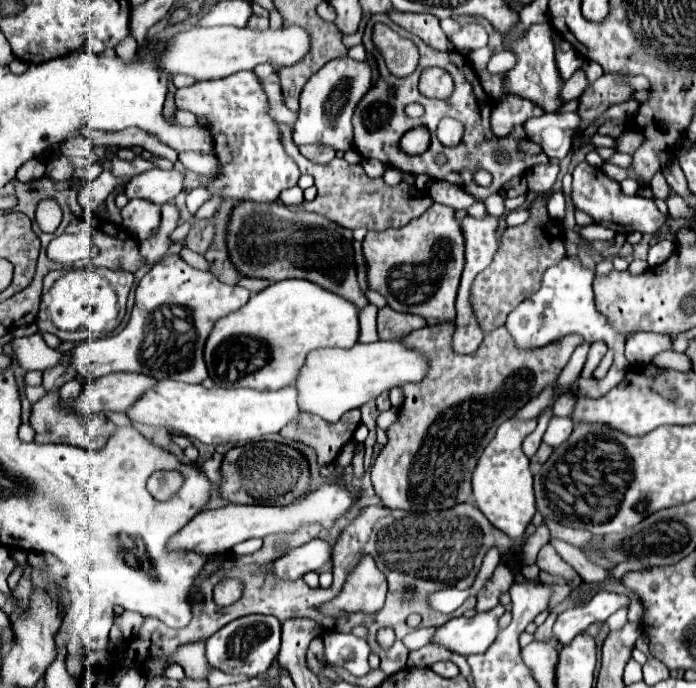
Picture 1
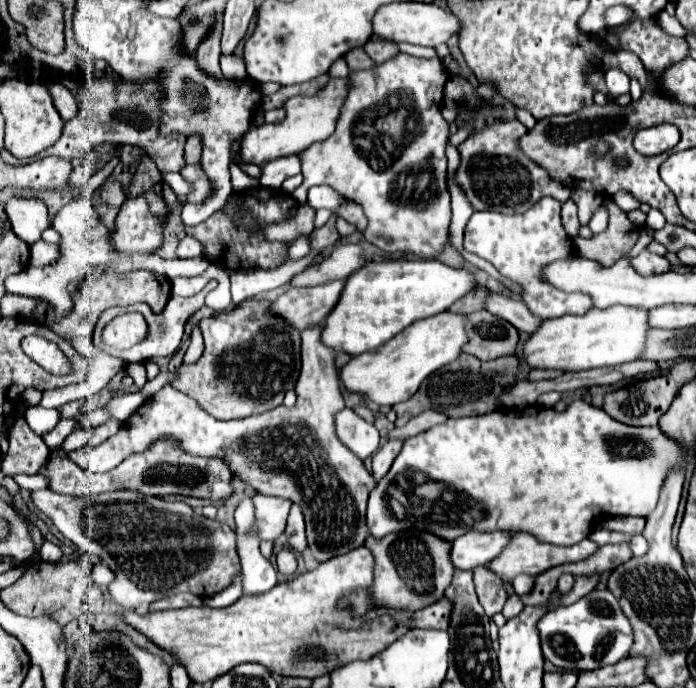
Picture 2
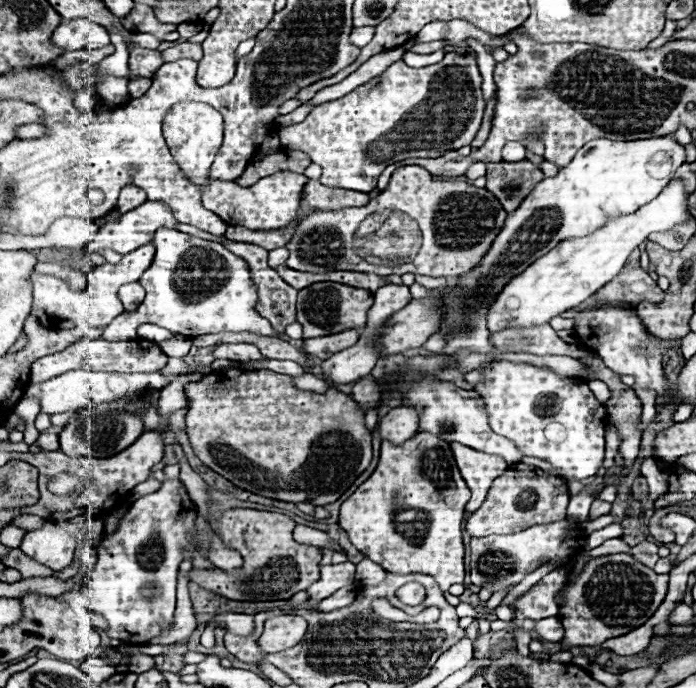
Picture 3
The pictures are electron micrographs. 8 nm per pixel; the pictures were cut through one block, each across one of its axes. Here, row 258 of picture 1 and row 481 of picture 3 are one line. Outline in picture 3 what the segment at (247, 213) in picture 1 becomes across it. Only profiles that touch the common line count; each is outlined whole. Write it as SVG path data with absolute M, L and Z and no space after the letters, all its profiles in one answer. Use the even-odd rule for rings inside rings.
M226 368L226 370L214 370L200 382L186 386L186 396L190 398L190 408L186 414L186 430L188 430L188 436L190 436L196 456L208 468L212 468L214 472L218 472L220 476L224 476L226 480L230 480L232 484L236 484L248 492L268 496L274 500L284 500L284 502L310 502L314 506L326 506L326 504L336 502L350 488L350 484L368 468L368 464L372 460L372 434L364 426L364 414L356 406L356 402L340 390L332 388L332 390L326 390L326 394L314 394L314 392L294 388L290 376L286 376L286 374L274 374L270 370L238 374L238 368Z

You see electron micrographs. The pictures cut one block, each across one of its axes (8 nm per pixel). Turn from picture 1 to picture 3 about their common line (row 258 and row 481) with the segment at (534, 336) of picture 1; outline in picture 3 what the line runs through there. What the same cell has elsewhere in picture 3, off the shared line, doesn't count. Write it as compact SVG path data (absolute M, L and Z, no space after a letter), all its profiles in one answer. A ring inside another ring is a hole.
M492 362L482 372L486 380L476 390L486 400L490 426L496 434L510 438L524 456L546 460L556 470L564 470L566 484L596 476L604 460L604 430L608 422L606 408L594 398L588 382L512 362Z

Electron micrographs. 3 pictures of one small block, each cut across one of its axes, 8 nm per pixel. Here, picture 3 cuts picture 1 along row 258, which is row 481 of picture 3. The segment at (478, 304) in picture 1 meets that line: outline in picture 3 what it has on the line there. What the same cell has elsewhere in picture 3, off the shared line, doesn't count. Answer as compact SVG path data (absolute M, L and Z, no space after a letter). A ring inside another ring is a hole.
M526 464L510 466L502 476L498 476L482 506L472 512L466 520L466 530L470 536L490 536L490 534L512 534L526 530L534 524L550 524L566 518L568 494L566 484L536 468L526 468Z

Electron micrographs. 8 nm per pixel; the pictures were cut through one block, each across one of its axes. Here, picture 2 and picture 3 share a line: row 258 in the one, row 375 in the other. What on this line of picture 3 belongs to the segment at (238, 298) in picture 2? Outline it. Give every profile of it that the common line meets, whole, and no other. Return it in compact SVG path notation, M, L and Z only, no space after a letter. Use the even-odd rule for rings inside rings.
M304 372L302 376L298 376L298 378L292 378L294 380L294 386L298 388L298 390L314 390L314 392L326 392L332 384L330 382L326 382L326 380L322 380L322 378L318 378L318 376L314 376L314 374L308 374L308 372Z

